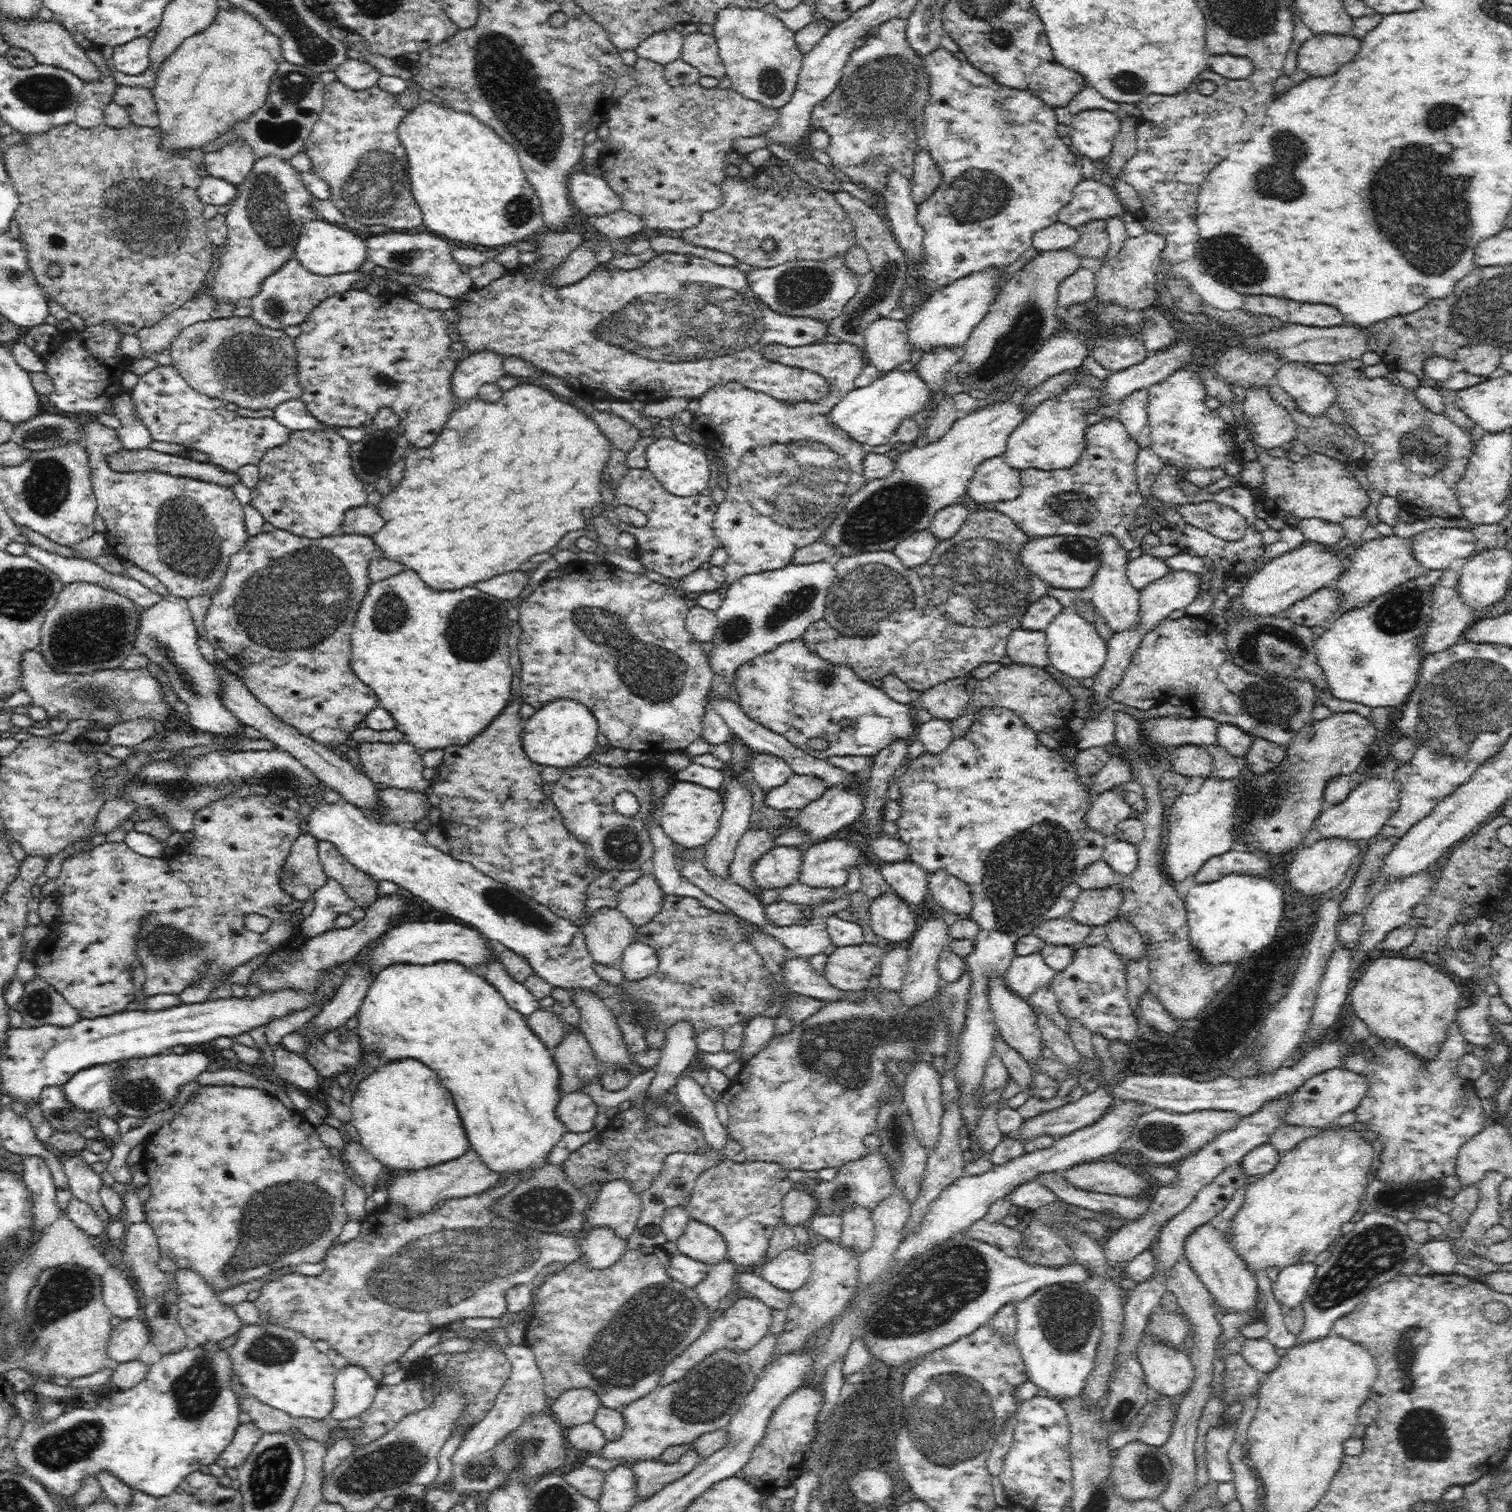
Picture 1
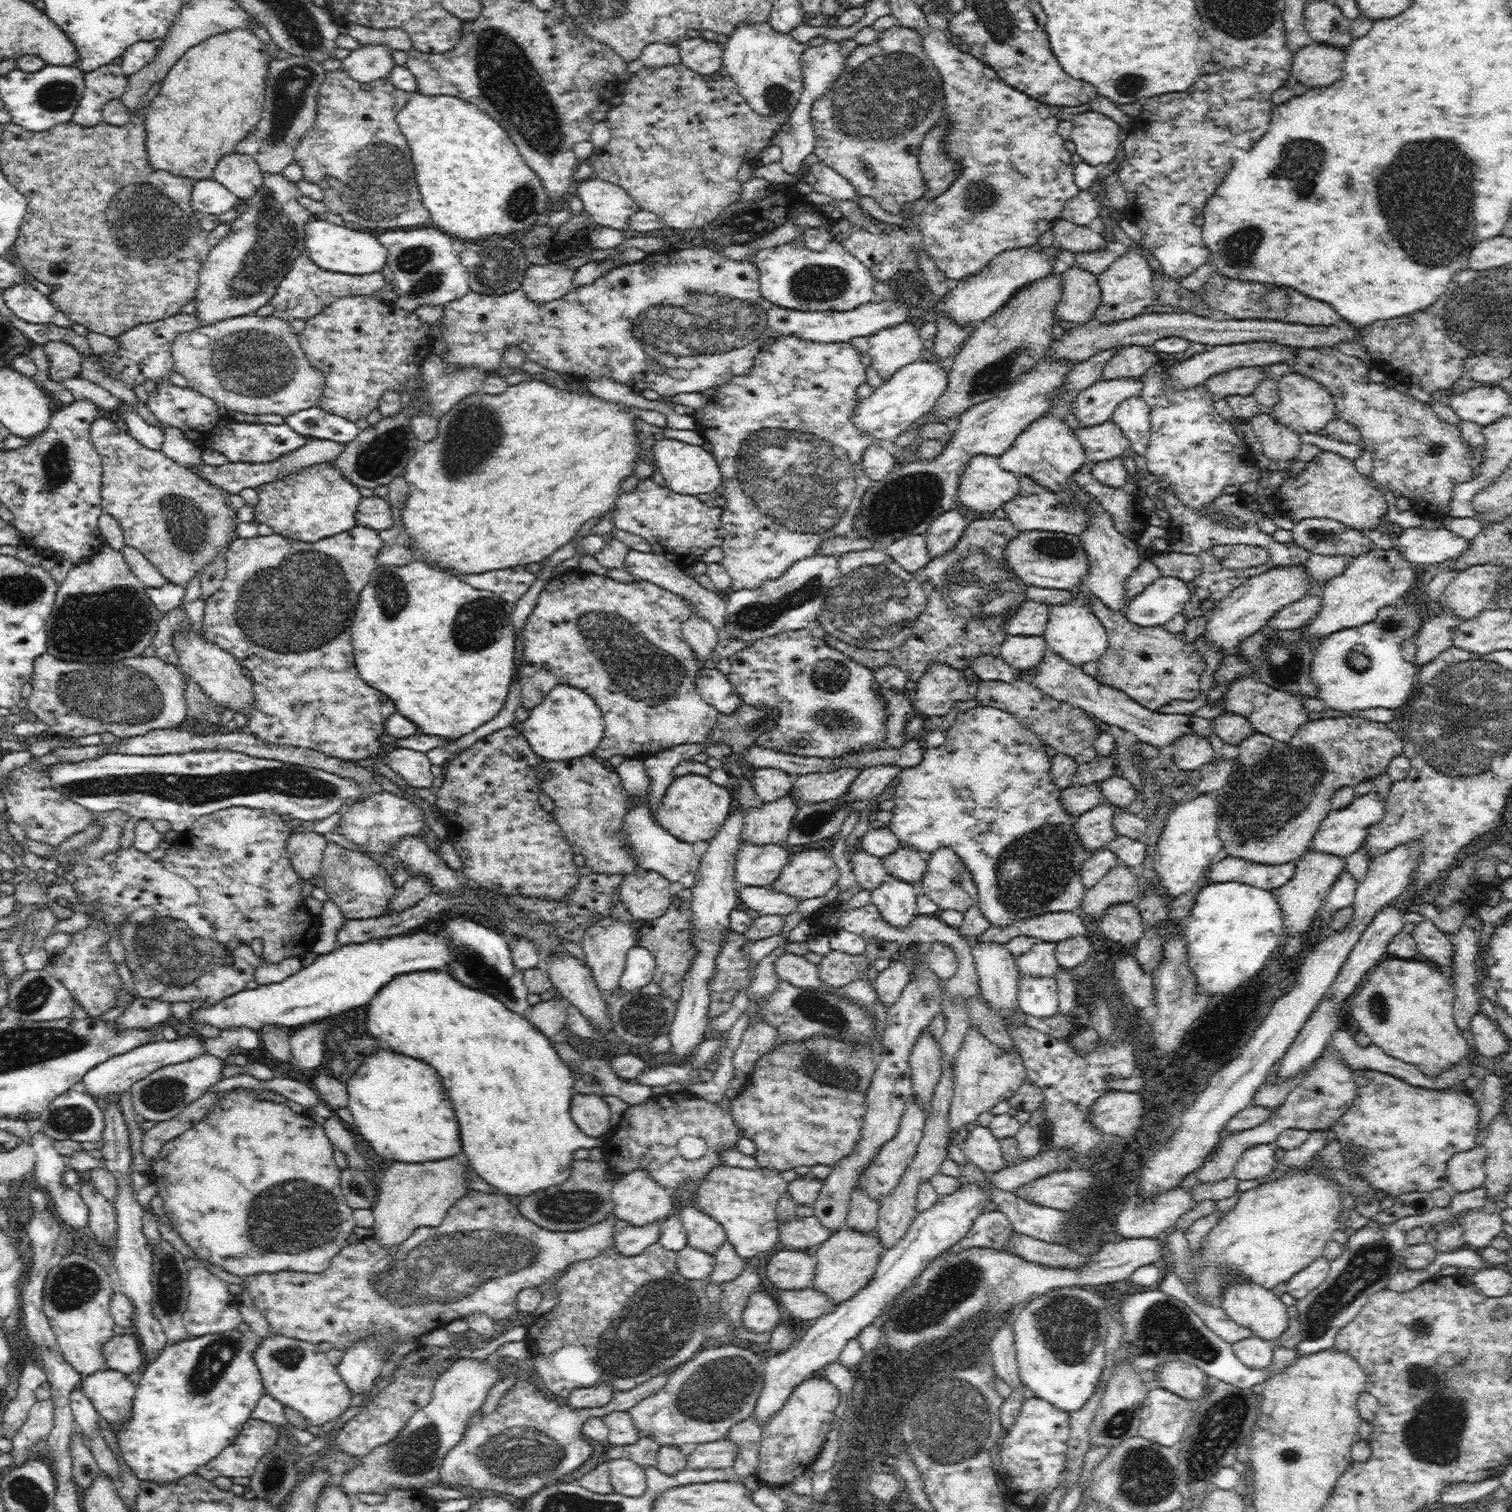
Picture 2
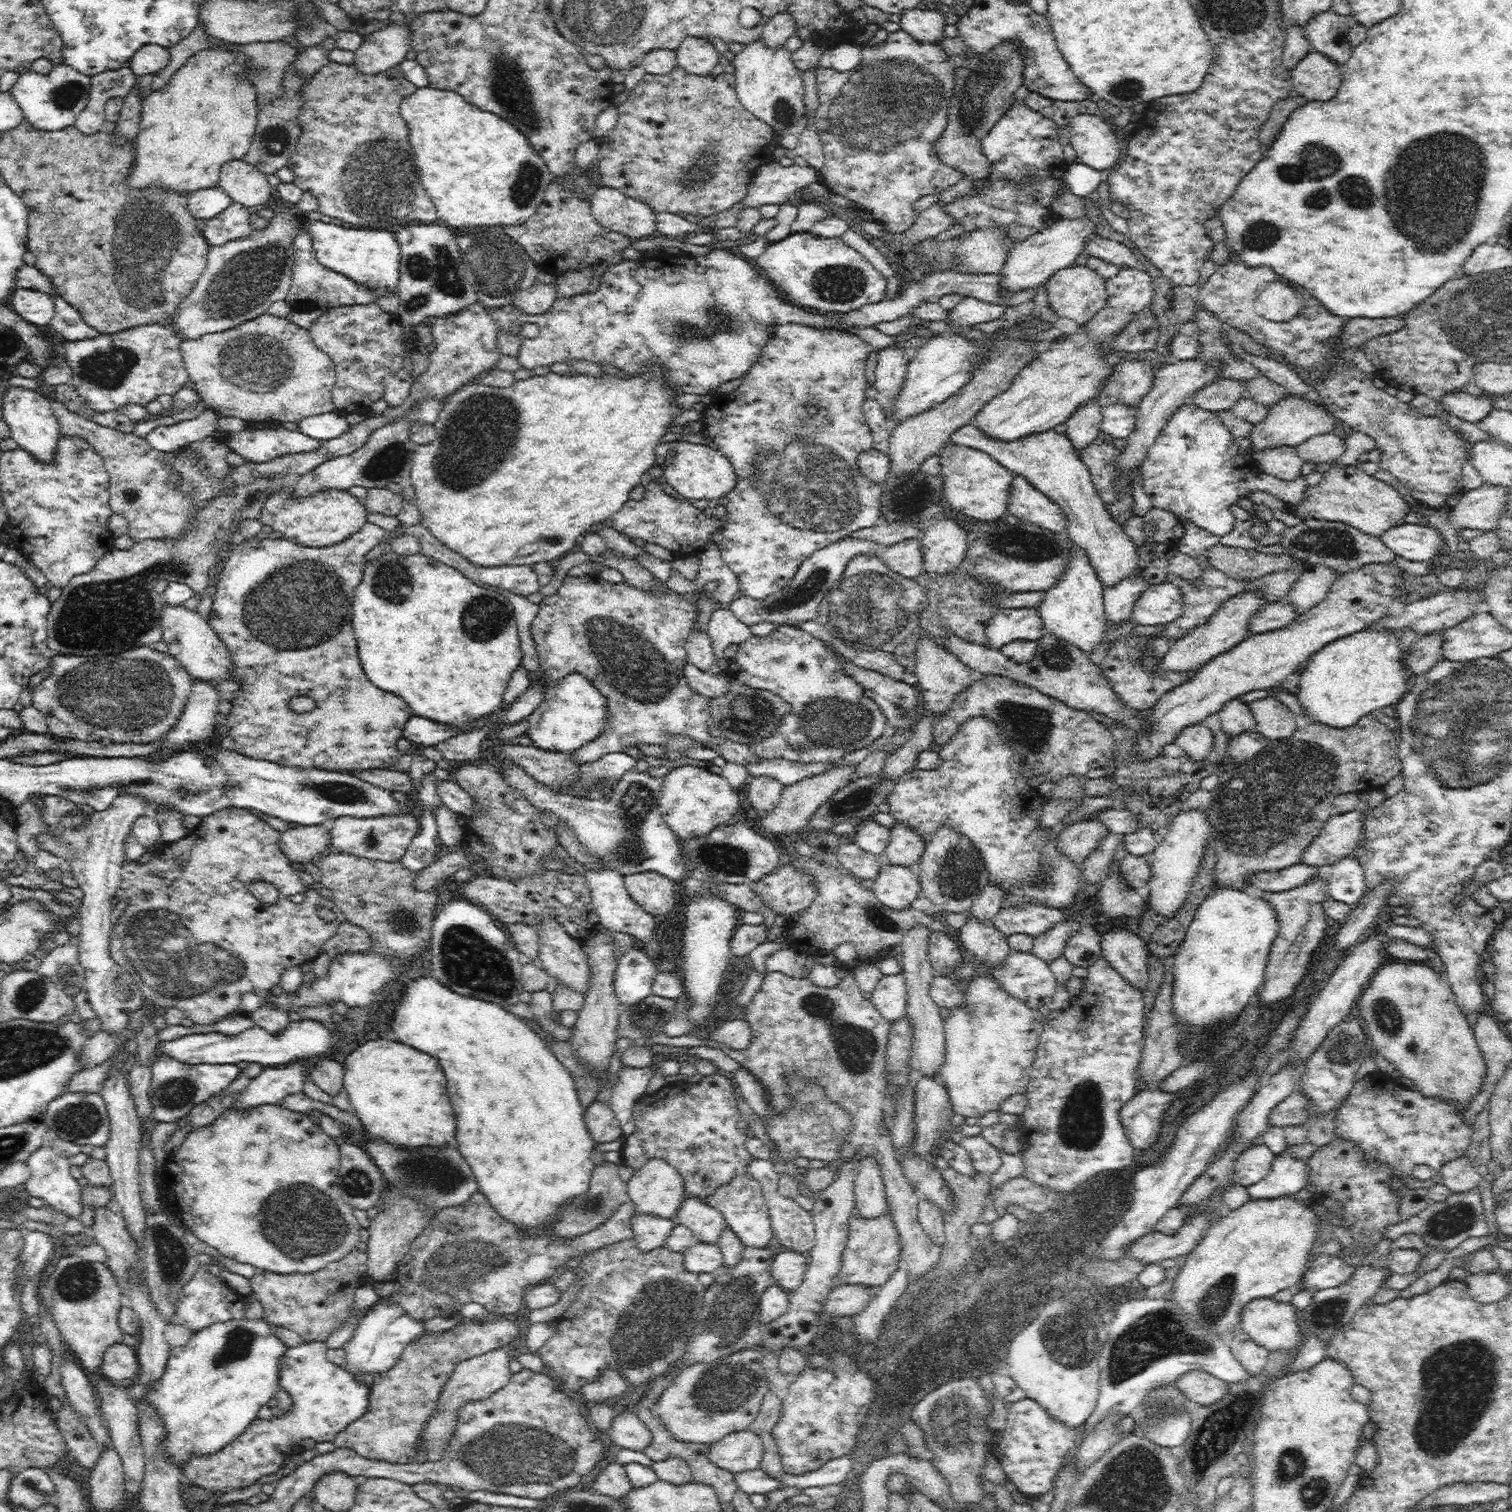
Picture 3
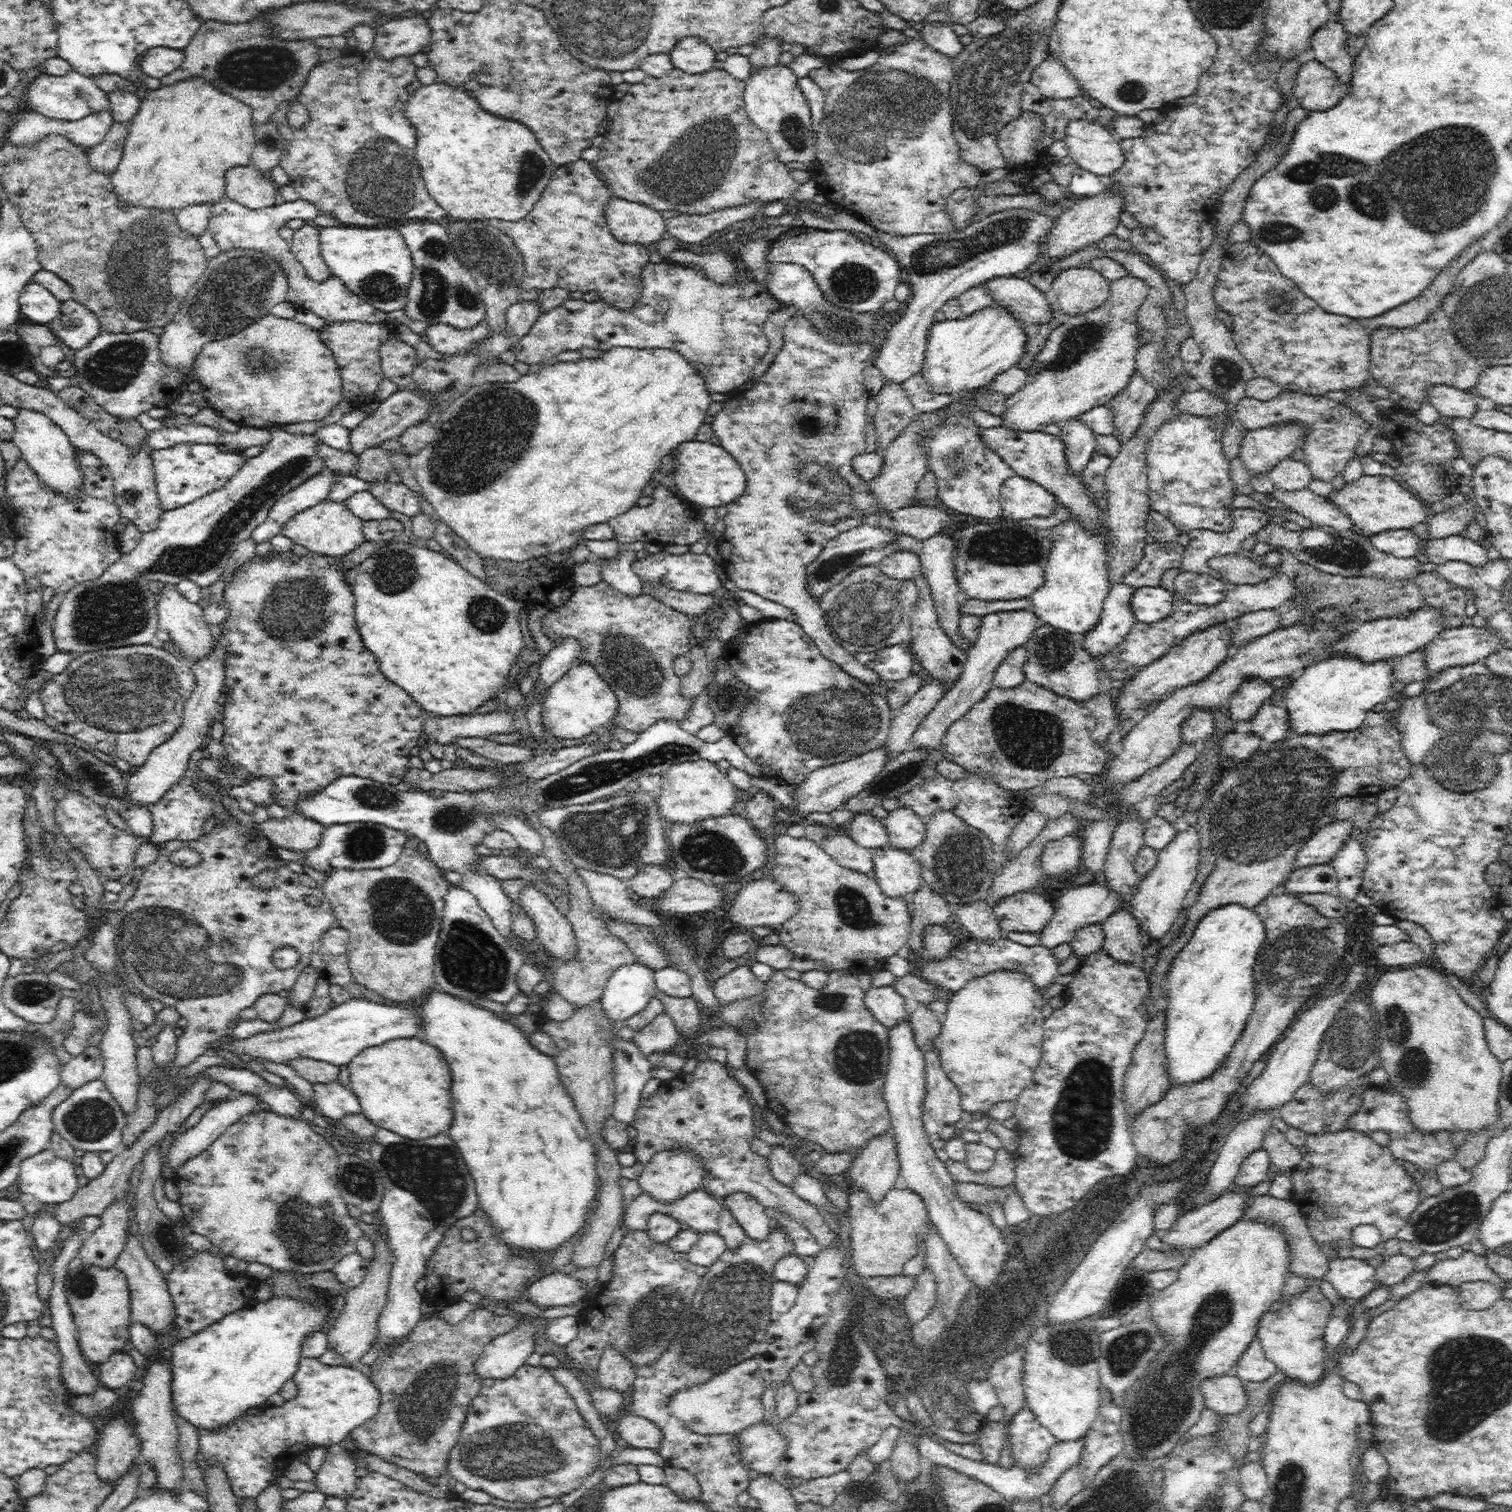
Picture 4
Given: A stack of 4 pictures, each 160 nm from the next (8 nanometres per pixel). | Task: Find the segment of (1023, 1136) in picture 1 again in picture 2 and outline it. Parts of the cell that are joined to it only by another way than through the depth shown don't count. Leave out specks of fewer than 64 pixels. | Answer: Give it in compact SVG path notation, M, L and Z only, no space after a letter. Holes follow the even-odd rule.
M1106 1090L1090 1108L1088 1119L1108 1137L1134 1138L1143 1127L1144 1099L1140 1094Z

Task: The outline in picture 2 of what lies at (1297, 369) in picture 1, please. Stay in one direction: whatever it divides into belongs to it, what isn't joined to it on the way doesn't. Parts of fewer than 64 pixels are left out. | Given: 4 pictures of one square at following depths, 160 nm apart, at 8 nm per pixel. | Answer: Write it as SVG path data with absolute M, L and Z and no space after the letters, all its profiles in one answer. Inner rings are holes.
M1286 373L1278 378L1280 400L1270 410L1280 425L1297 431L1298 433L1316 433L1322 431L1337 417L1335 413L1335 401L1330 392L1321 383L1302 376L1298 373Z

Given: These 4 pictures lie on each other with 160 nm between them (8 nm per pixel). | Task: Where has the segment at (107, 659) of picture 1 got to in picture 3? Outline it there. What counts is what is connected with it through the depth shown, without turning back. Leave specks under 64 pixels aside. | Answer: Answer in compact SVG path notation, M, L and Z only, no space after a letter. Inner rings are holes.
M274 475L273 477L258 477L252 482L234 486L230 496L218 495L218 498L210 500L206 506L200 507L195 521L177 539L169 541L160 539L146 539L135 541L128 550L112 548L106 552L94 570L74 576L56 601L51 603L51 609L47 616L47 646L53 654L62 656L98 656L111 657L130 649L161 642L161 616L160 608L152 608L151 595L153 594L153 582L164 579L169 582L181 582L187 584L195 594L203 596L204 590L208 588L208 572L218 562L218 552L222 550L222 542L228 540L232 534L232 528L239 528L240 522L245 518L261 518L264 504L270 496L278 490L282 490L288 484L286 475Z

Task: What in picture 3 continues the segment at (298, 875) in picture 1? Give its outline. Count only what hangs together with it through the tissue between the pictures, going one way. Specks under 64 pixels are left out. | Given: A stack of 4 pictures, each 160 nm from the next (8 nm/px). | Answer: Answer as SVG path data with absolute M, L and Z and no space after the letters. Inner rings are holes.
M294 825L280 833L280 849L300 867L315 862L331 844L331 831L320 825Z

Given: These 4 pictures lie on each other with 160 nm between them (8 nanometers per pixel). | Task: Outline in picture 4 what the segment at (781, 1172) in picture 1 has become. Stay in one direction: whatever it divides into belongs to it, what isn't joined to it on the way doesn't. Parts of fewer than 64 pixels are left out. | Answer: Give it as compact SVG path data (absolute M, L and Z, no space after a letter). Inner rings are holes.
M734 1192L724 1196L720 1201L732 1211L734 1219L744 1228L746 1236L751 1240L763 1241L772 1231L770 1213L751 1194Z

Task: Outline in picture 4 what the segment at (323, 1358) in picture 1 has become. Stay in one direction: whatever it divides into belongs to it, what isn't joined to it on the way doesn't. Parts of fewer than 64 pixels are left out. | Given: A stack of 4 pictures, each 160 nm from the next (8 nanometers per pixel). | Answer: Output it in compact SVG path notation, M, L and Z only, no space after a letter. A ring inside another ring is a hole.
M301 1356L298 1371L294 1372L292 1379L298 1388L298 1395L284 1402L282 1406L268 1405L262 1409L261 1414L239 1416L219 1431L202 1429L199 1432L199 1468L205 1474L208 1466L212 1464L224 1466L232 1493L240 1500L256 1498L264 1488L285 1474L286 1465L300 1458L305 1451L314 1446L336 1447L337 1443L347 1438L358 1425L378 1414L381 1404L378 1388L371 1382L370 1377L354 1367L327 1366L321 1364L319 1359Z

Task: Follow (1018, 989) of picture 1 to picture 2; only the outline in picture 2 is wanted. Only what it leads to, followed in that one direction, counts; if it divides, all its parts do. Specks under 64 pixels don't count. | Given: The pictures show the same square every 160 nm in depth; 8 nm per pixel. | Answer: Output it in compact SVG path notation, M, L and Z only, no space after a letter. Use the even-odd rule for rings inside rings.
M1040 941L1034 943L1032 948L1016 958L1016 968L1020 976L1028 975L1033 978L1055 976L1061 967L1054 955L1055 942Z

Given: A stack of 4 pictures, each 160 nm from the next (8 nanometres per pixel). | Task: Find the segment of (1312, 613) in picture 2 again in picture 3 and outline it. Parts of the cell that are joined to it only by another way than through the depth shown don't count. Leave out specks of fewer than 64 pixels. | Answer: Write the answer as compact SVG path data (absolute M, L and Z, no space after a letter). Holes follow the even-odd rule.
M1287 601L1271 602L1253 616L1249 624L1249 631L1254 635L1256 633L1277 631L1279 628L1292 623L1298 615L1300 615L1300 612L1296 612Z

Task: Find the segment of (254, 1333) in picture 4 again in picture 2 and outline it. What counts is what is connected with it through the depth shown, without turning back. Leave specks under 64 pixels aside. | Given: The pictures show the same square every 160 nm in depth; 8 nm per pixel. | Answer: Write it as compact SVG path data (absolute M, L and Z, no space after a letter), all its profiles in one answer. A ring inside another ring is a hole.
M243 1326L168 1344L155 1361L145 1362L146 1369L138 1383L130 1420L116 1432L122 1459L138 1479L176 1482L196 1473L234 1442L259 1399L265 1396L262 1375L253 1360L260 1343L261 1338Z

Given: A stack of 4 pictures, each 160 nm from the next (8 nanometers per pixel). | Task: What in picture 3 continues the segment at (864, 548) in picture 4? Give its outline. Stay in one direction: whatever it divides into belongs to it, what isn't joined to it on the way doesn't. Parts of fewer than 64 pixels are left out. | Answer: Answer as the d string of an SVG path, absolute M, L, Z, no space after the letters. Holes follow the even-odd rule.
M850 535L825 546L824 548L814 551L802 564L798 566L792 582L762 598L756 600L749 596L742 595L734 599L728 608L736 615L736 618L748 626L758 624L759 622L774 622L780 625L797 626L802 621L813 621L822 607L825 596L832 590L832 587L842 578L847 563L858 556L858 554L880 554L881 545L870 540L860 540L850 537Z

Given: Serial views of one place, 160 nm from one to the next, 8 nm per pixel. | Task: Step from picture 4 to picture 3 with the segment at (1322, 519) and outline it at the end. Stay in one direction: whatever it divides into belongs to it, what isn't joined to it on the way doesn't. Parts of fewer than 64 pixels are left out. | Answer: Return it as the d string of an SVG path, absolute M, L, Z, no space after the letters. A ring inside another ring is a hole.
M1194 404L1183 405L1170 417L1162 428L1154 445L1150 446L1146 460L1141 464L1143 489L1152 502L1152 507L1163 509L1178 517L1180 523L1190 522L1216 536L1224 536L1234 528L1231 507L1238 500L1255 490L1263 490L1280 499L1288 507L1300 505L1307 494L1306 479L1300 475L1296 480L1280 480L1276 476L1260 471L1254 461L1240 455L1238 442L1222 423L1218 414L1206 411Z

